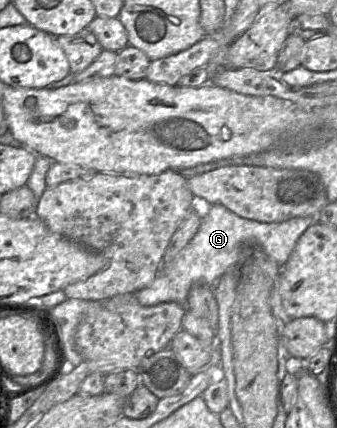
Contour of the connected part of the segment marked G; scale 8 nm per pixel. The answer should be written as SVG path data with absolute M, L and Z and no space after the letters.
M213 204L208 214L201 219L196 235L179 252L171 269L167 274L158 274L146 288L135 292L136 298L142 306L150 307L163 302L175 302L186 306L187 297L194 284L214 285L216 281L231 267L238 267L241 261L241 250L244 246L253 245L273 258L280 266L289 259L299 237L315 221L311 217L295 217L283 222L263 223L244 219L228 210L221 204Z

